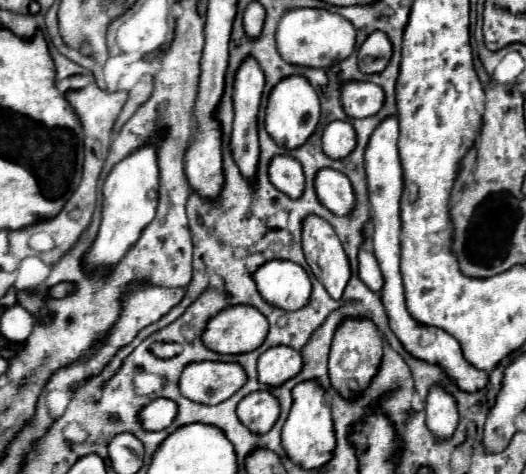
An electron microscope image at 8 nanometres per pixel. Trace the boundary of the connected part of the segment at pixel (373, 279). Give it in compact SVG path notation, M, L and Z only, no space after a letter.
M360 249L358 251L358 275L360 279L372 289L372 291L380 291L382 285L384 285L384 279L382 279L382 273L380 273L380 267L378 267L378 261L372 253Z

